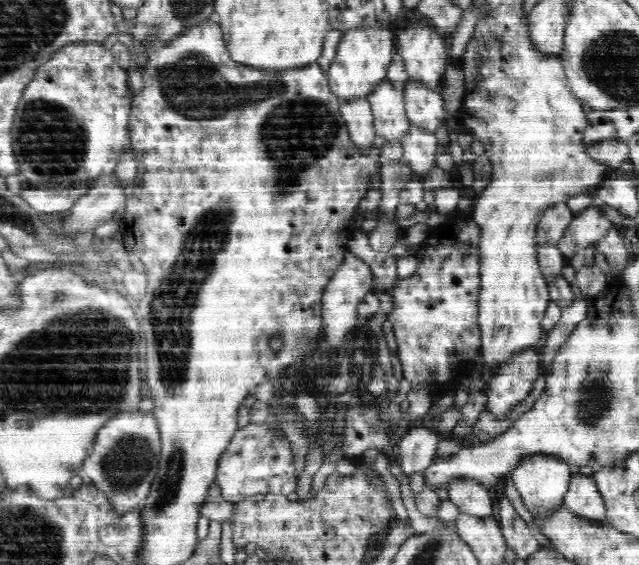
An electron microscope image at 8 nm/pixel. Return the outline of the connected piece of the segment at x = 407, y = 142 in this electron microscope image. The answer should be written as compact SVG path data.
M411 128L401 140L405 162L409 168L422 176L421 182L426 178L427 172L436 166L437 138L435 132L425 129Z

